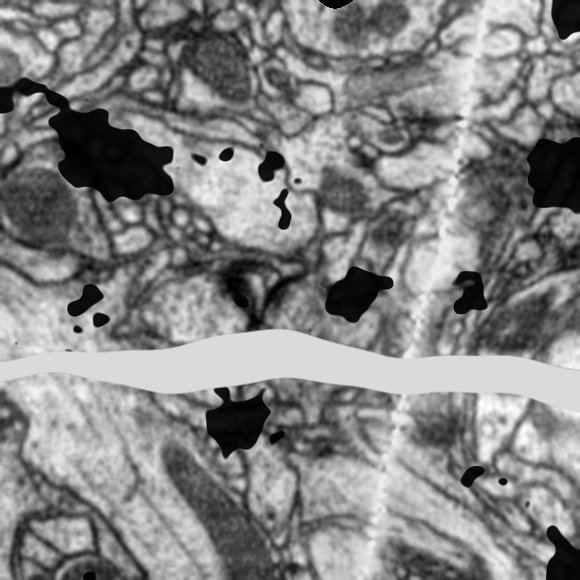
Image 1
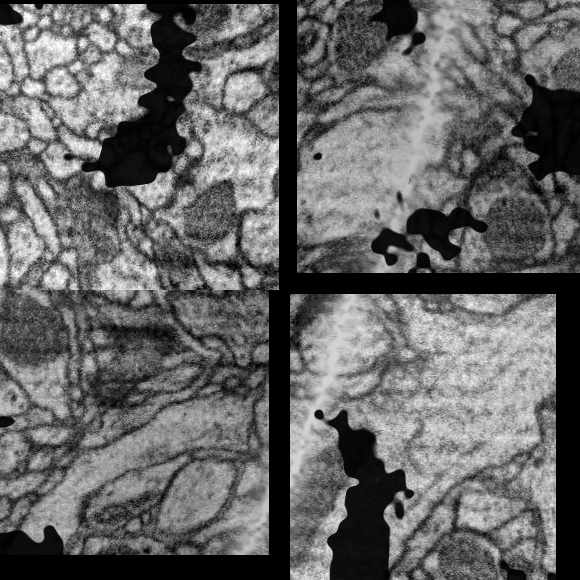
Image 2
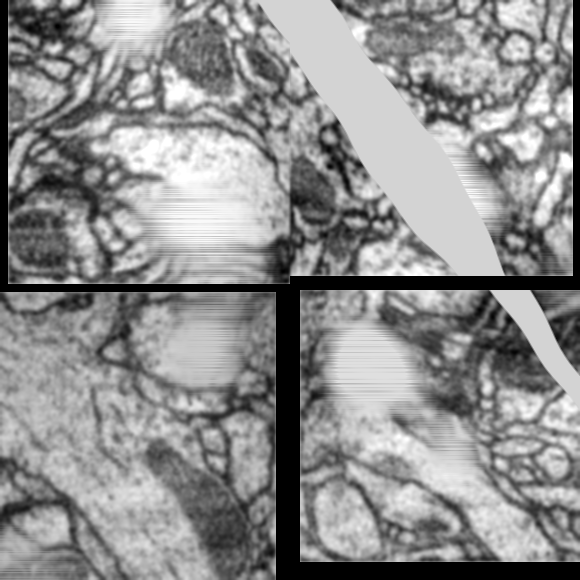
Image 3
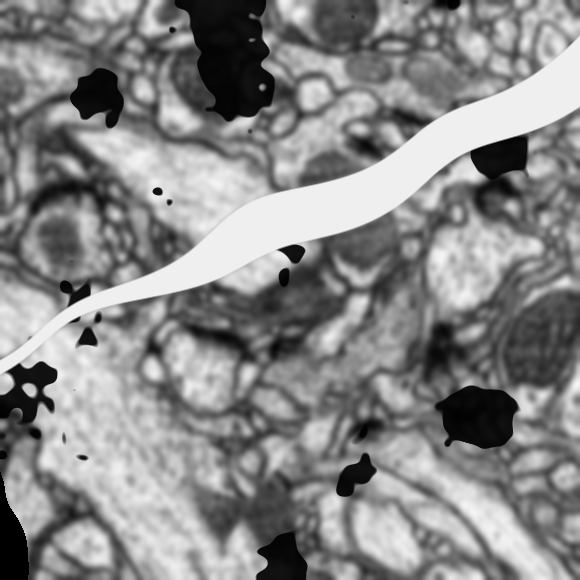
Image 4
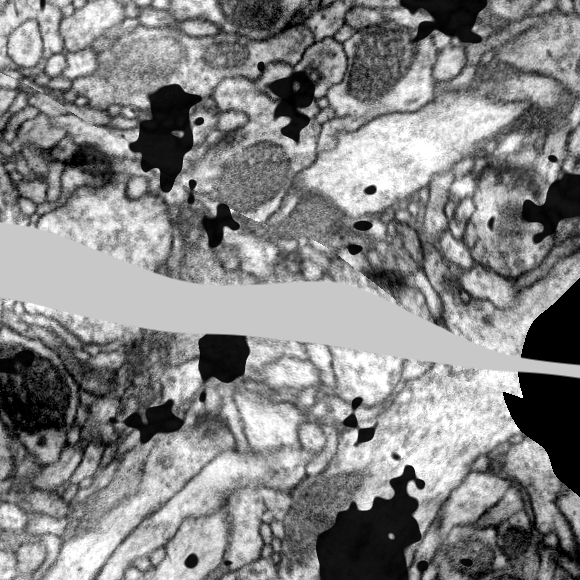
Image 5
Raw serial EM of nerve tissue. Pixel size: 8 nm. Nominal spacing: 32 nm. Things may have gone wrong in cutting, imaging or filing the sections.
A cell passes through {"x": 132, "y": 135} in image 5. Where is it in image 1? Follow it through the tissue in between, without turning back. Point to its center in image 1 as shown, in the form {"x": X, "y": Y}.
{"x": 403, "y": 172}

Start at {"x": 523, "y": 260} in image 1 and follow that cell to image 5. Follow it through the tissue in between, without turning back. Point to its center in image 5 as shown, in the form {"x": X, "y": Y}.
{"x": 123, "y": 239}

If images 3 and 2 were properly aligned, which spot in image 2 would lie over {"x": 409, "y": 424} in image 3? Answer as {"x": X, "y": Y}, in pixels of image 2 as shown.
{"x": 139, "y": 421}

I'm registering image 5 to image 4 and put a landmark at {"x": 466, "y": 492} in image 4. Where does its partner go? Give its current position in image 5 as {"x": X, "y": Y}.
{"x": 111, "y": 523}

